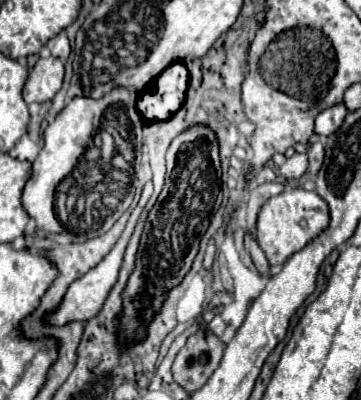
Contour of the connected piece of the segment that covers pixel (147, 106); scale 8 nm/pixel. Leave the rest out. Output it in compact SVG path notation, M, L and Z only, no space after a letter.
M171 64L145 92L139 96L137 106L145 120L167 120L173 116L183 100L189 82L189 70L185 64Z

